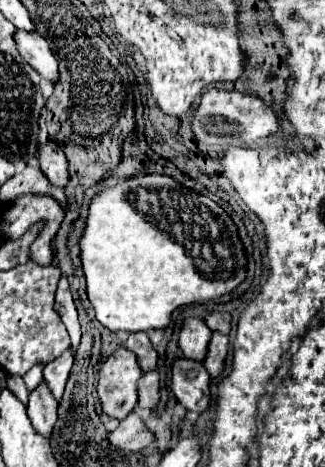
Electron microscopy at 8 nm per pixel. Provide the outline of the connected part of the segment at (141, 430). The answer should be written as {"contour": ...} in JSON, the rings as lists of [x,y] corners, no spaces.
{"contour":[[[130,413],[120,421],[120,427],[108,435],[108,439],[118,449],[142,451],[154,441],[154,433],[148,431],[146,423],[136,413]]]}

